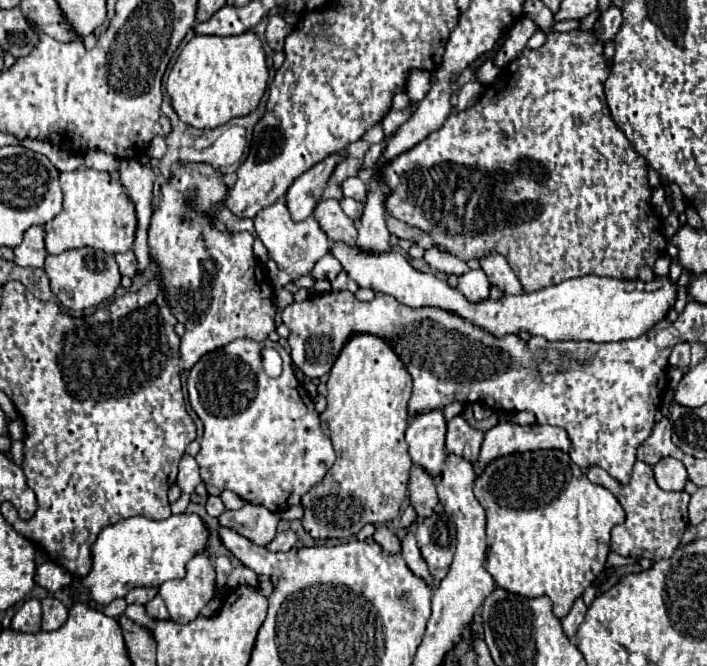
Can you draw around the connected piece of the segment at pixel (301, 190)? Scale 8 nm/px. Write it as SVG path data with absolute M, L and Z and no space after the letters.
M340 153L326 157L324 161L316 163L306 173L302 173L290 185L290 189L286 193L286 207L296 223L304 221L306 217L312 215L312 207L316 207L316 203L320 201L322 191L328 183L328 177L332 175L332 171L340 159L342 159Z

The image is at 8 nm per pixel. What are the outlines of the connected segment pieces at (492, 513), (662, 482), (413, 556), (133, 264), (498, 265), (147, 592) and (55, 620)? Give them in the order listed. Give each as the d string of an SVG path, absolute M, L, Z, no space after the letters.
M546 449L514 453L492 461L474 483L474 495L486 509L486 571L494 577L496 585L522 595L542 597L548 595L554 603L554 615L564 619L574 601L596 581L602 573L606 557L610 553L610 531L614 525L624 523L626 515L616 497L594 485L586 473L572 463L566 451Z
M664 457L662 461L658 461L654 465L654 475L658 487L664 491L682 491L688 481L686 467L674 457Z
M406 533L404 535L404 539L402 539L402 557L406 559L406 563L408 563L412 573L416 573L418 577L426 579L430 585L434 585L434 579L432 579L432 575L428 575L428 567L426 567L422 555L420 555L418 545L416 545L414 533Z
M132 251L118 253L116 255L116 261L118 261L118 267L120 267L120 273L122 275L136 277L136 273L138 273L138 261L136 261L136 255Z
M502 255L480 257L480 267L482 267L482 271L488 275L490 285L496 285L496 287L502 289L506 295L508 295L508 293L510 293L510 295L524 293L518 277L514 275L514 271L510 269L508 261L506 261Z
M132 589L128 595L126 595L126 603L148 603L154 595L158 593L158 589Z
M44 597L42 599L42 629L44 631L56 631L60 629L68 619L68 609L56 599L56 597Z

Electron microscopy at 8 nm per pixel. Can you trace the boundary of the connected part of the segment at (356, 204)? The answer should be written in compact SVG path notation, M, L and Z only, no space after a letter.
M342 199L342 201L340 201L340 205L342 205L344 213L346 213L352 221L356 221L356 219L360 219L360 217L362 217L364 203L360 203L360 201L356 201L356 199Z

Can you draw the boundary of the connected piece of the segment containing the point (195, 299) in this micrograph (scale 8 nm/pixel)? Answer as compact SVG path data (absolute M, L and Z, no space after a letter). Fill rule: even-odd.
M176 163L172 167L174 177L160 191L160 201L152 213L148 245L150 255L158 261L158 273L166 287L168 303L172 313L180 323L184 323L186 333L180 345L182 365L188 371L204 353L228 345L238 337L248 337L252 341L264 341L274 327L274 303L272 303L272 285L262 273L262 267L254 259L250 233L220 233L208 225L208 219L202 213L214 213L212 205L220 203L226 195L226 185L220 181L218 173L204 163ZM186 199L194 201L194 207L186 205Z

